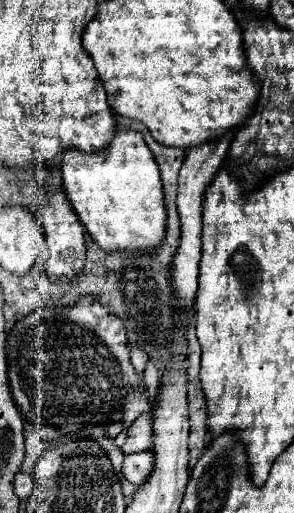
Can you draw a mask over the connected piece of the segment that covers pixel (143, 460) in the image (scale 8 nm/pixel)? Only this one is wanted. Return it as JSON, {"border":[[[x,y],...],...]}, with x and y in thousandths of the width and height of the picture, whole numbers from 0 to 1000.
{"border":[[[490,877],[490,881],[435,885],[415,901],[415,928],[442,943],[476,947],[503,932],[503,924],[517,916],[517,904],[524,904],[524,885],[517,881]]]}

